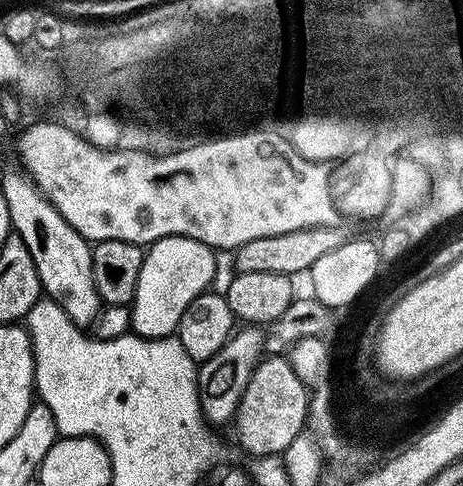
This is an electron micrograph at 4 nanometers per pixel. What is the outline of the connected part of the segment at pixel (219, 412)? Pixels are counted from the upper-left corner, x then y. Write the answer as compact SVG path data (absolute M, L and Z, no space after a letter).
M249 325L238 330L207 362L197 369L197 392L199 405L210 424L225 423L237 414L237 406L247 389L247 381L251 381L253 371L263 358L265 336L256 326Z

